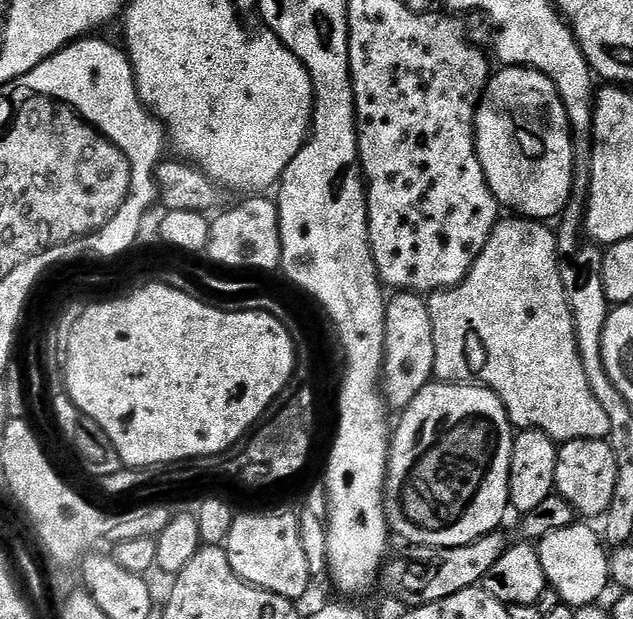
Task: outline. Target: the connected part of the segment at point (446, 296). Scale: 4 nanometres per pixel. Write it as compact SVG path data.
M501 218L496 221L484 249L472 264L472 268L464 275L461 284L452 288L441 288L427 297L430 310L430 326L434 326L434 376L440 382L475 382L489 388L501 402L508 415L513 429L523 430L537 428L546 433L552 440L607 440L610 434L610 418L606 418L606 410L602 410L598 398L590 391L590 382L586 382L586 370L582 370L582 358L578 358L578 346L574 334L574 318L568 305L568 299L560 277L560 263L556 261L556 232L547 223L527 218Z

